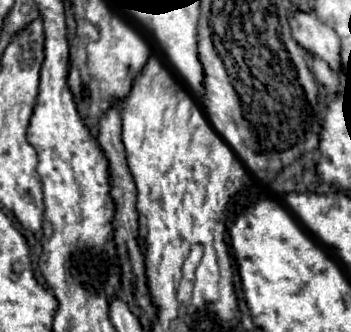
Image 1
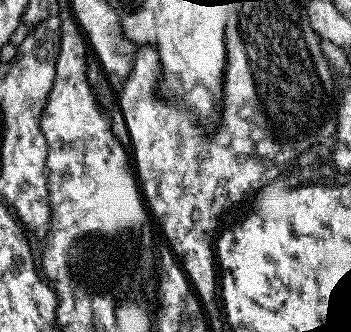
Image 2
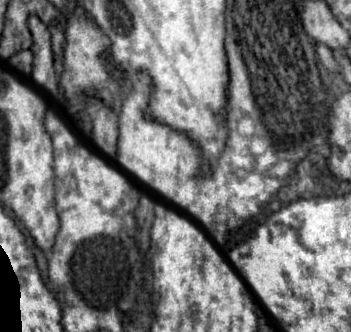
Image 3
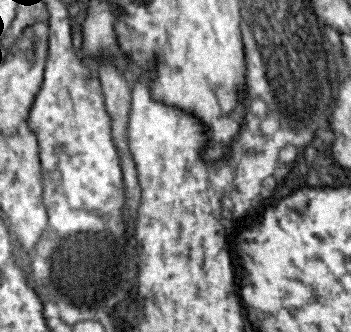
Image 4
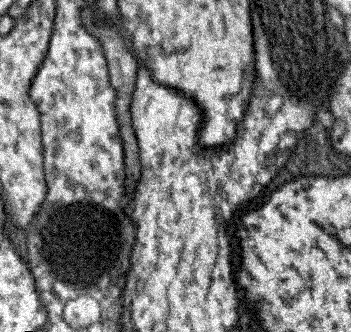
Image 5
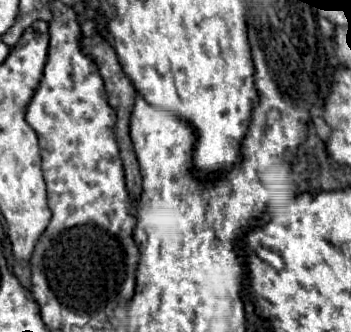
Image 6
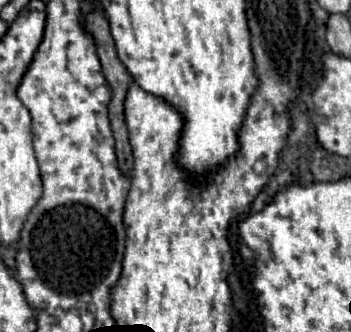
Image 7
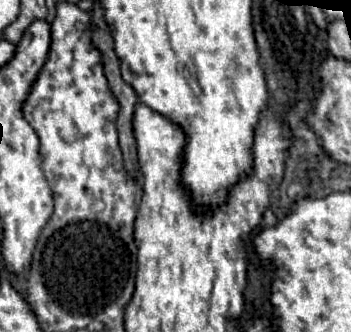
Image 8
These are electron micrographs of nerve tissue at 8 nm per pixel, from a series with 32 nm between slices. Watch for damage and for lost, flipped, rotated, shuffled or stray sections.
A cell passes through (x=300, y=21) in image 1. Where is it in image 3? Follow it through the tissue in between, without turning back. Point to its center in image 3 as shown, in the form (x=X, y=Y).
(x=318, y=22)

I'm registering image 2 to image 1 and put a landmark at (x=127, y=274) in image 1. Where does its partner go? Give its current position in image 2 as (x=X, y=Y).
(x=137, y=268)

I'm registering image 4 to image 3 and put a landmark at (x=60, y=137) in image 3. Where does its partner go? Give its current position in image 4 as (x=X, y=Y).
(x=45, y=137)

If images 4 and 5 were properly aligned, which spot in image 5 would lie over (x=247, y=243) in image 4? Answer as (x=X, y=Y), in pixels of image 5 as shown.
(x=243, y=226)

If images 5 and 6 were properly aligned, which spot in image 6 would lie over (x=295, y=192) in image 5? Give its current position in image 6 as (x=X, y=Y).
(x=297, y=206)

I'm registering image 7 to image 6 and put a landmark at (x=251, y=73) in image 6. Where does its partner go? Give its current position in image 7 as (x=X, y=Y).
(x=246, y=60)

